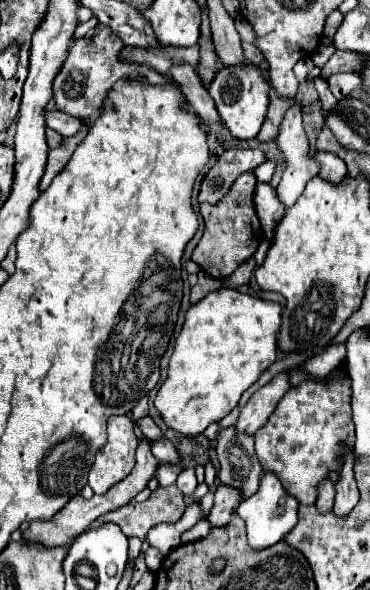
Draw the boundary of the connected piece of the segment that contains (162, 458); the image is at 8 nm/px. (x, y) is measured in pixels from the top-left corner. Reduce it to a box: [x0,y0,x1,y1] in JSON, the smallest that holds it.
[151,438,179,464]

